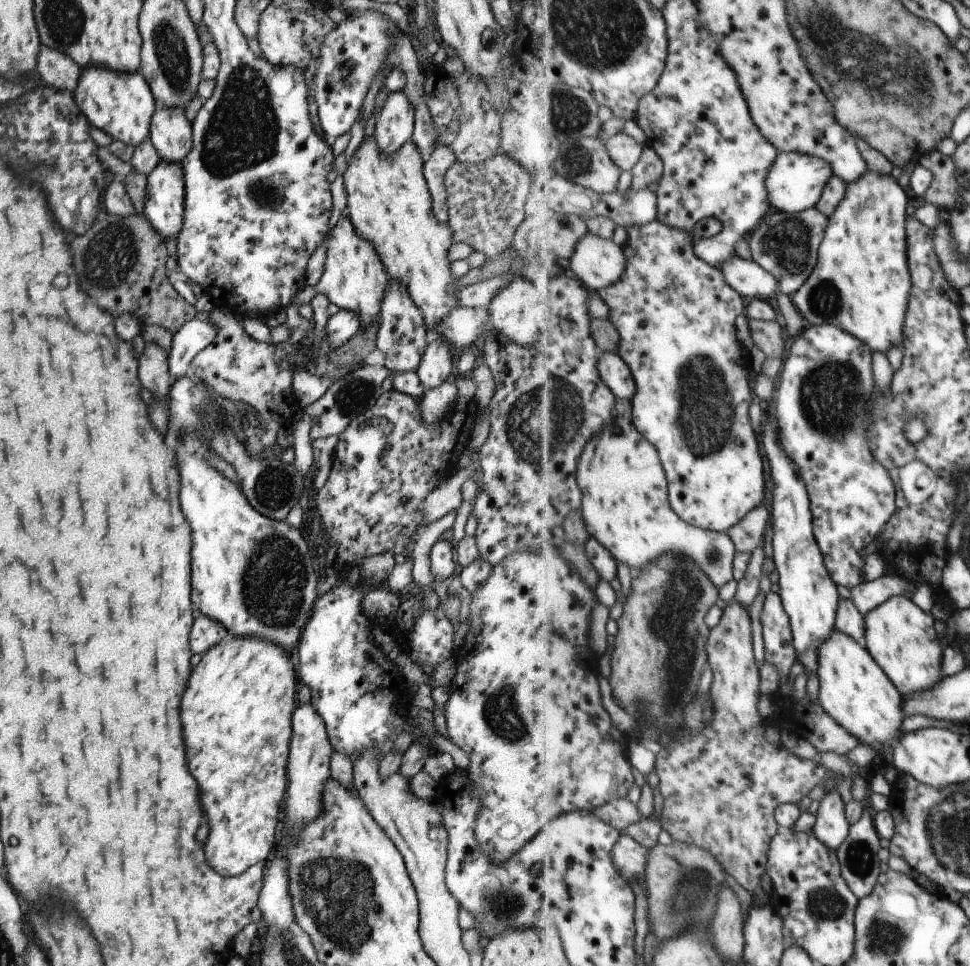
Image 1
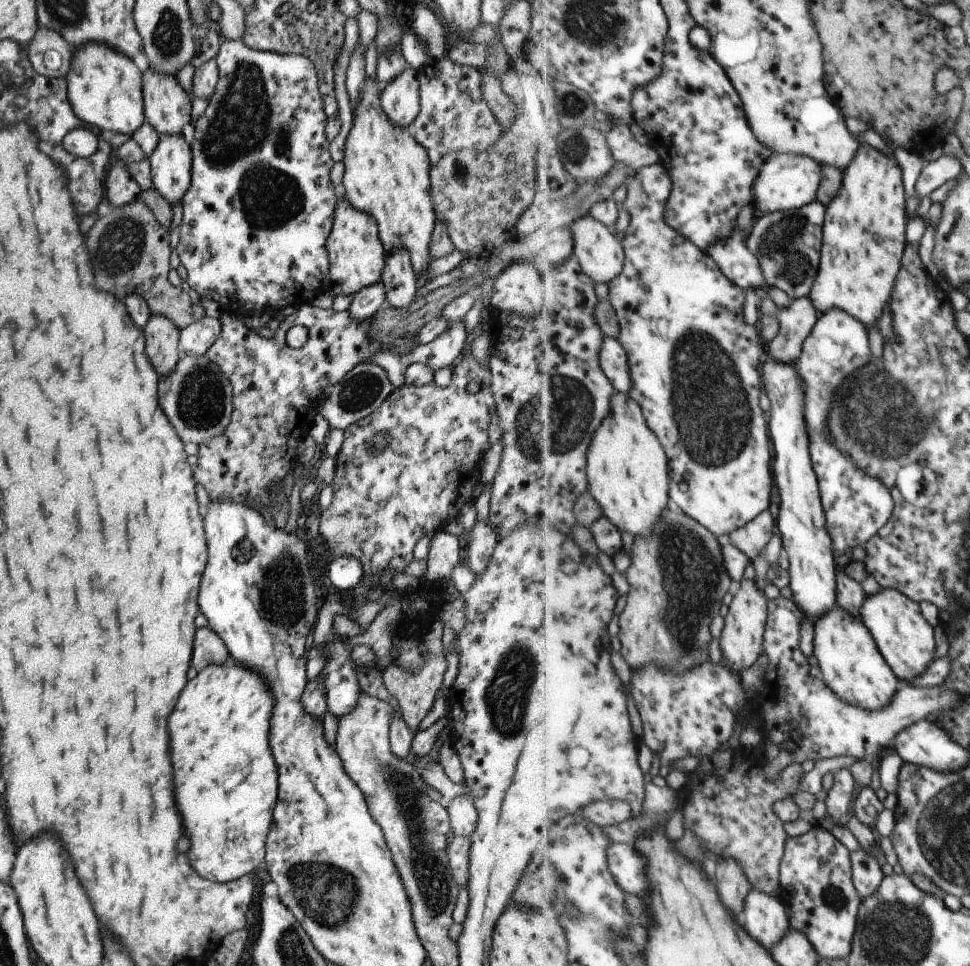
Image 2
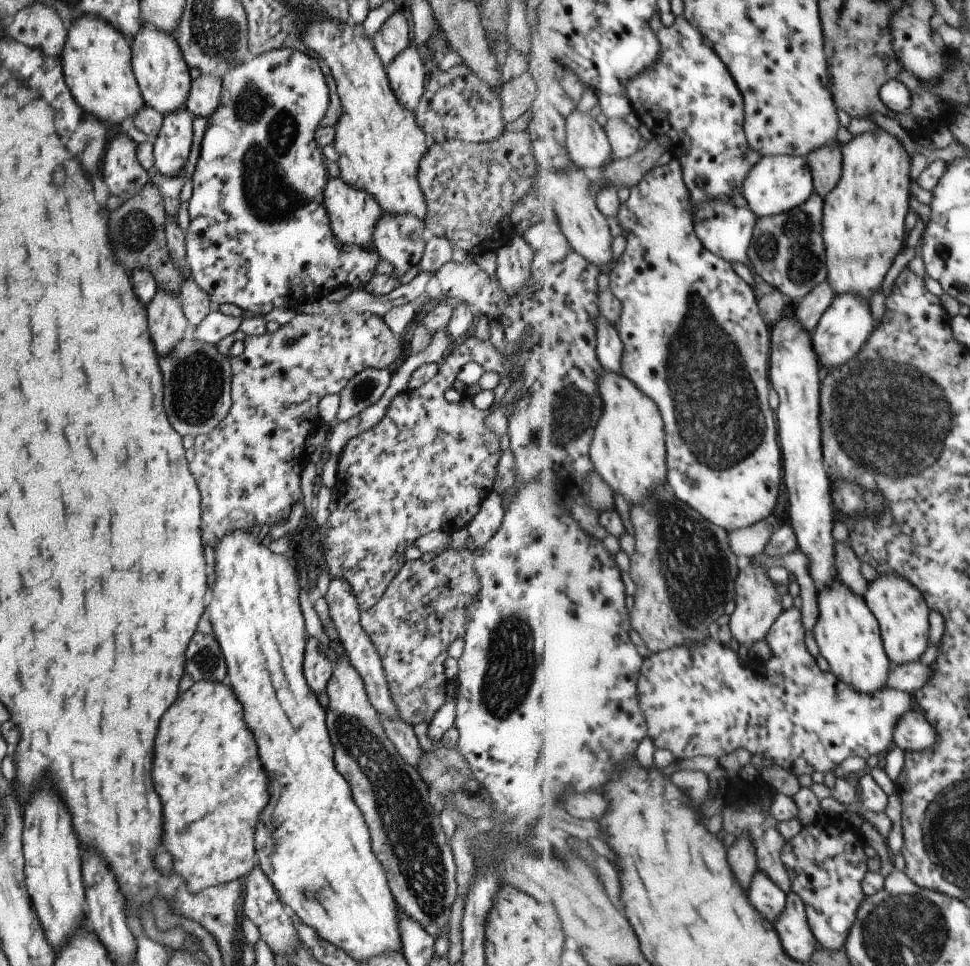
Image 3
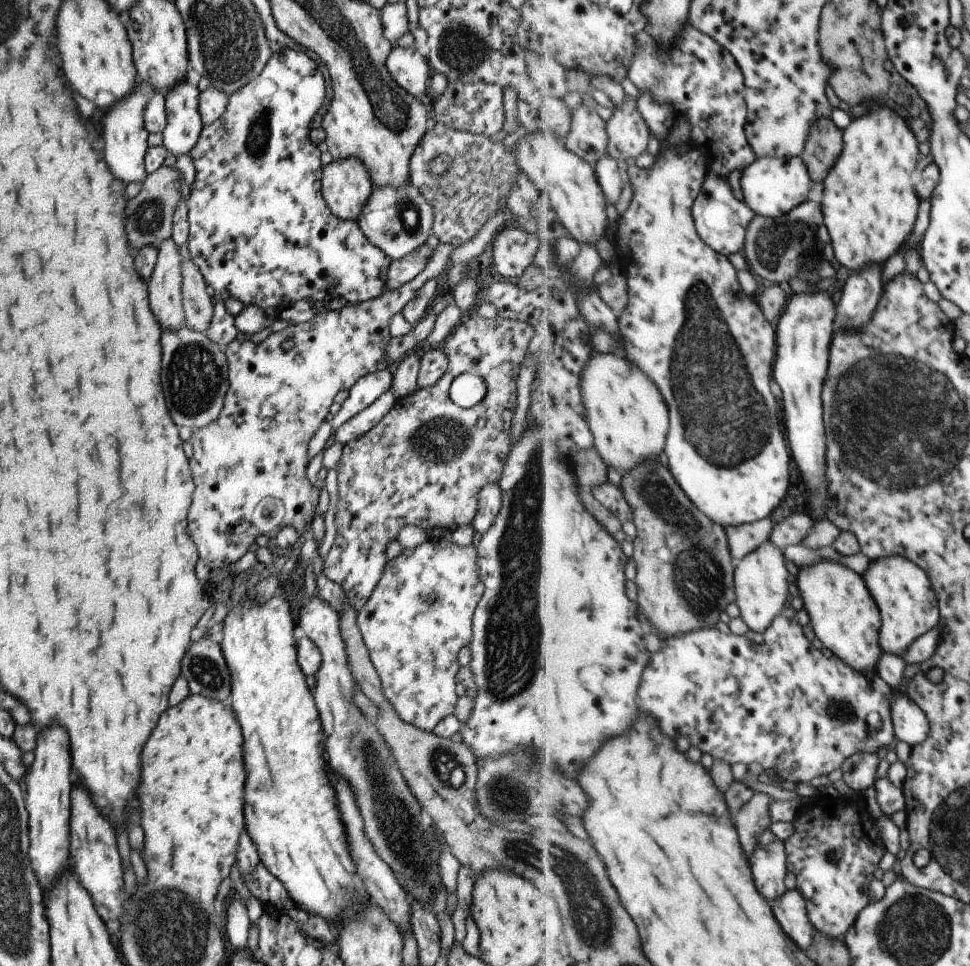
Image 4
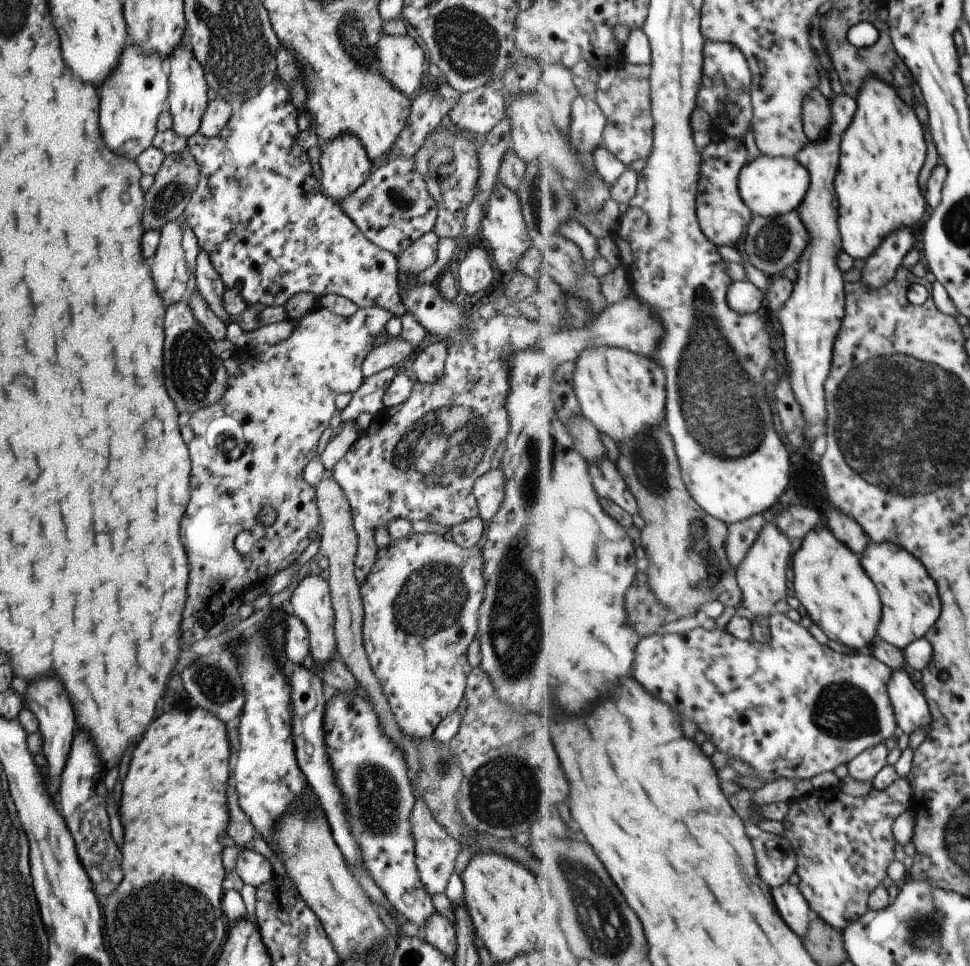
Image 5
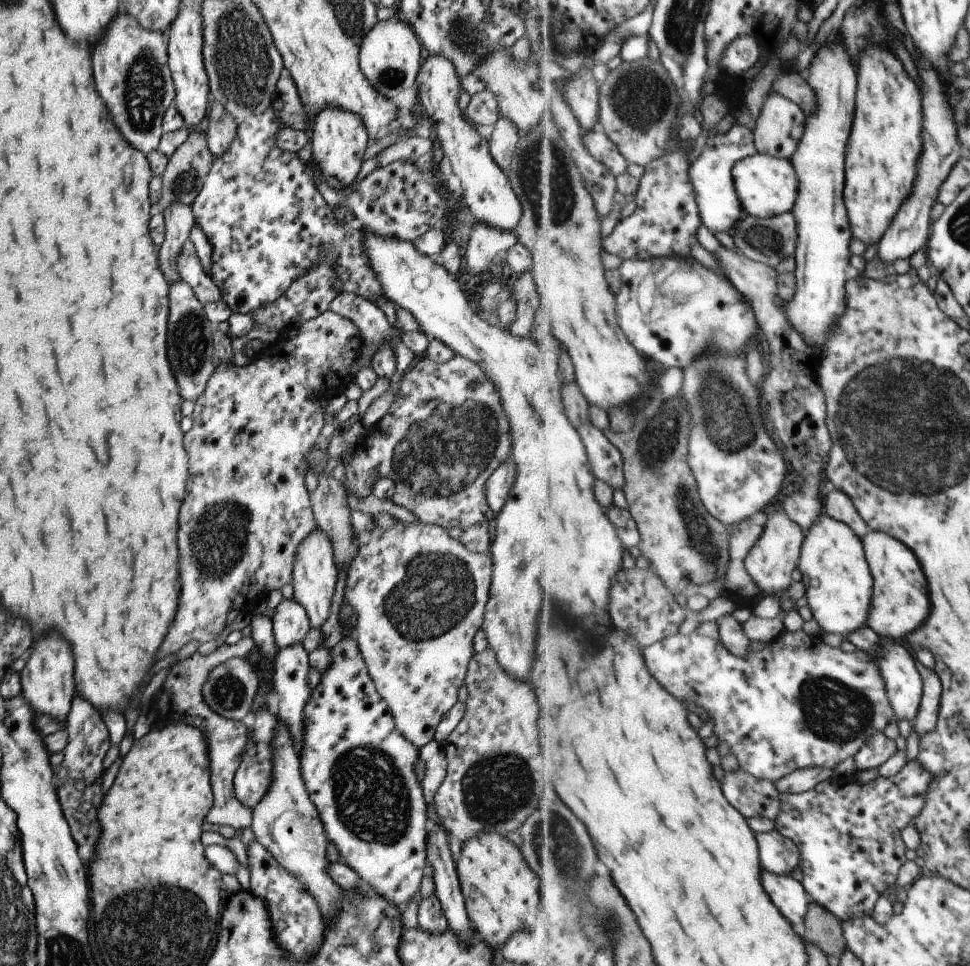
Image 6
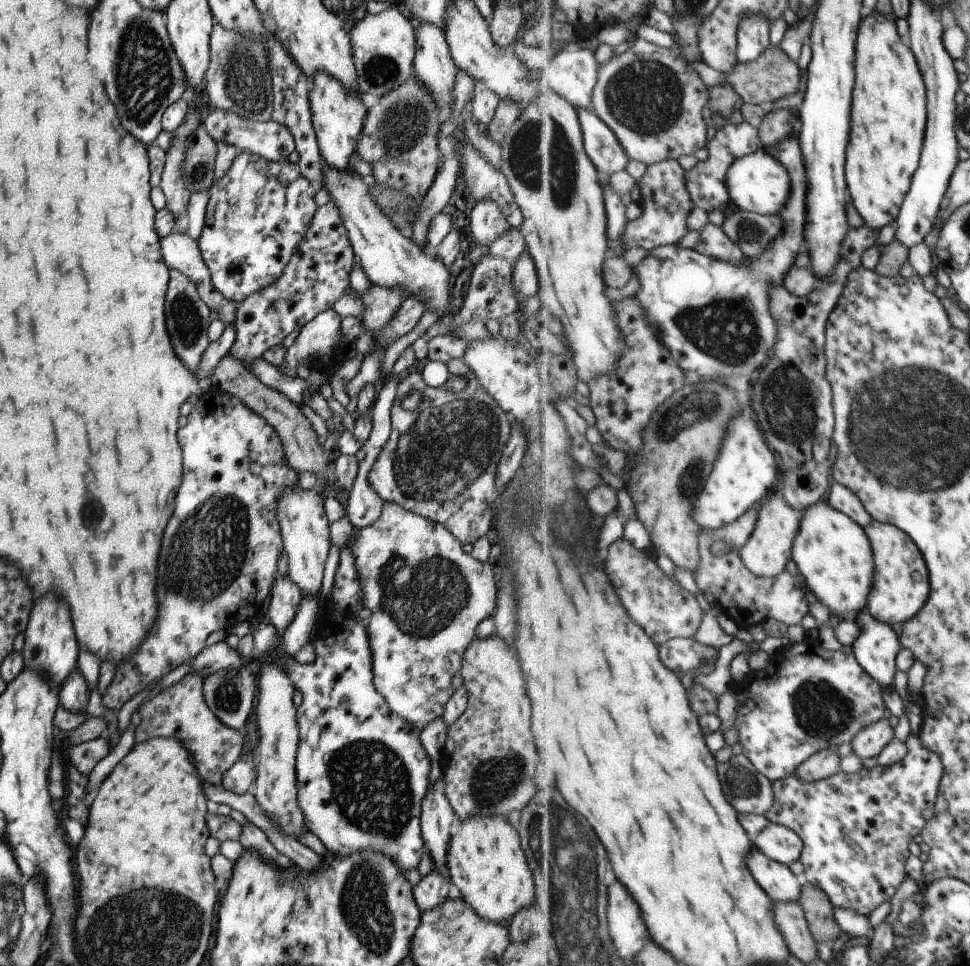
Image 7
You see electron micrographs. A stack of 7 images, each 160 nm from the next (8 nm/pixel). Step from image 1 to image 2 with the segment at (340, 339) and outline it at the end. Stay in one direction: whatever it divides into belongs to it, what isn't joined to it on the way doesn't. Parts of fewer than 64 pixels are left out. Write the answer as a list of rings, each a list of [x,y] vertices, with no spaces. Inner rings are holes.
[[[375,282],[375,284],[361,288],[352,297],[353,300],[347,308],[349,318],[353,318],[355,322],[370,320],[381,309],[381,304],[385,299],[385,288],[381,282]]]

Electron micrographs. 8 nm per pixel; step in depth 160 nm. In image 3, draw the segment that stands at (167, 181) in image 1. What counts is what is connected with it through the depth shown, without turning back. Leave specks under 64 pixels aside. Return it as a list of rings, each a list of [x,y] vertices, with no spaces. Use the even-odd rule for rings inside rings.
[[[184,107],[162,116],[161,126],[151,142],[153,170],[172,177],[183,168],[190,151],[193,119]]]

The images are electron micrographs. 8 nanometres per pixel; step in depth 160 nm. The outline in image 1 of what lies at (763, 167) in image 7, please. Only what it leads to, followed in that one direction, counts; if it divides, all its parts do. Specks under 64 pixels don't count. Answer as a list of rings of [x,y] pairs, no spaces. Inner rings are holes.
[[[780,152],[768,174],[770,202],[779,211],[788,213],[800,213],[816,207],[833,176],[835,171],[825,159],[807,153]]]

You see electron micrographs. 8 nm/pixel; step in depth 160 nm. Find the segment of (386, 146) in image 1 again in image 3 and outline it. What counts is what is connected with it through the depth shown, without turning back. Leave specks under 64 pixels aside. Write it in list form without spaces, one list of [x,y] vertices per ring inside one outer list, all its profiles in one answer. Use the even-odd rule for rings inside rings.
[[[407,46],[384,67],[397,102],[410,111],[423,94],[428,66],[429,60],[422,56],[421,50]]]

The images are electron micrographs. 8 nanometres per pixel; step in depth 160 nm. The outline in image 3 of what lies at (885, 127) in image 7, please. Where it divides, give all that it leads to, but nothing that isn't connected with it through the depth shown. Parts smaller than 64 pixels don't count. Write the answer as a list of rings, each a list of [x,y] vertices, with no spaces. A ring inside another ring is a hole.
[[[878,126],[855,135],[841,147],[843,176],[824,198],[829,282],[837,295],[855,293],[871,298],[883,286],[893,260],[905,246],[911,156],[899,138]]]

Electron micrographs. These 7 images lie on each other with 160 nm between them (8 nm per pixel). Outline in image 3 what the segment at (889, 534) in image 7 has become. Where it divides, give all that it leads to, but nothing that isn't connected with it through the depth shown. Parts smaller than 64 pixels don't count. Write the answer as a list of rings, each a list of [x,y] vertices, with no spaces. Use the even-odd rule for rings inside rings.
[[[897,573],[879,575],[869,583],[865,600],[880,622],[884,647],[893,664],[904,665],[921,660],[927,652],[930,640],[931,607],[919,590],[908,578]]]

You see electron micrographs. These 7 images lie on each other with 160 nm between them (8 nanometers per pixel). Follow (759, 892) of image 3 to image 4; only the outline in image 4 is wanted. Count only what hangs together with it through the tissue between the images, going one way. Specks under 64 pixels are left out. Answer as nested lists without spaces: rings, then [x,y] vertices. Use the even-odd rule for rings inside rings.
[[[770,828],[759,838],[759,844],[753,851],[753,874],[757,878],[757,888],[765,894],[765,898],[777,900],[788,891],[786,844]]]

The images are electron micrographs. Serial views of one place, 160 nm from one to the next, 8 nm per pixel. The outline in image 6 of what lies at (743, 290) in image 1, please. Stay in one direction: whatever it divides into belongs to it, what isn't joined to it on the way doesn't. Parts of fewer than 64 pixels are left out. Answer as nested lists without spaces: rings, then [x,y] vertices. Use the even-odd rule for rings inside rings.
[[[736,122],[726,133],[708,138],[703,152],[692,164],[690,178],[696,190],[696,201],[700,208],[700,215],[705,226],[713,234],[732,233],[736,222],[744,218],[746,213],[734,185],[732,170],[737,162],[757,153],[754,131]]]

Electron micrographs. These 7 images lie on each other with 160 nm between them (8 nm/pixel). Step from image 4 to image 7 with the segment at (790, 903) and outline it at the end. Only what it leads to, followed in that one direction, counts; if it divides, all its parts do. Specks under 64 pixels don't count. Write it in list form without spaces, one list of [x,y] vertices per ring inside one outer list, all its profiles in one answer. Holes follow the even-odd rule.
[[[756,844],[749,853],[749,870],[753,870],[753,876],[765,886],[773,902],[800,900],[802,877],[793,874],[788,865],[771,860]]]

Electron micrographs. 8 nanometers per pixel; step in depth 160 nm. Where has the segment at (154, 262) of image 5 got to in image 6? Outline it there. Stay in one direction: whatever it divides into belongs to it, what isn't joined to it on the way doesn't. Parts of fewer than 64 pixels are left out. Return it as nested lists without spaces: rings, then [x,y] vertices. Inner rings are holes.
[[[177,201],[170,202],[161,213],[164,220],[164,239],[157,247],[157,256],[161,272],[163,276],[169,276],[171,284],[180,279],[174,262],[181,245],[188,239],[194,216],[190,205]]]

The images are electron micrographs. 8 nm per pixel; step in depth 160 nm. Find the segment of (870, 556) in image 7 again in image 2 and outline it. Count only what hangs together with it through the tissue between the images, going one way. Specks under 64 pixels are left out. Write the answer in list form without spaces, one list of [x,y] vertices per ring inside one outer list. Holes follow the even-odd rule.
[[[837,605],[827,616],[815,621],[814,657],[824,676],[824,682],[837,698],[865,710],[883,710],[892,704],[902,684],[881,654],[873,634],[851,612]]]

